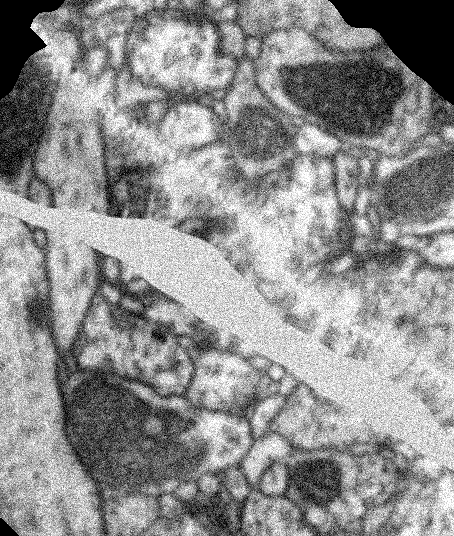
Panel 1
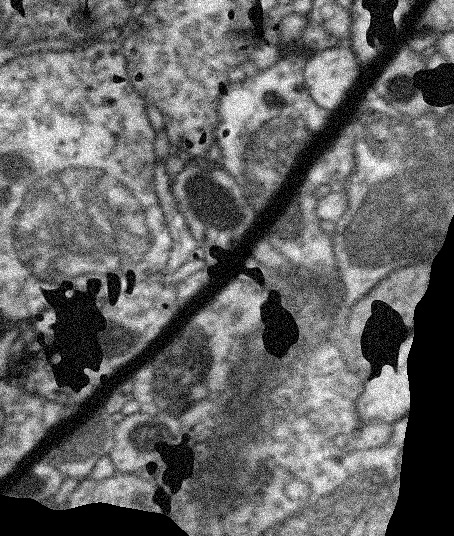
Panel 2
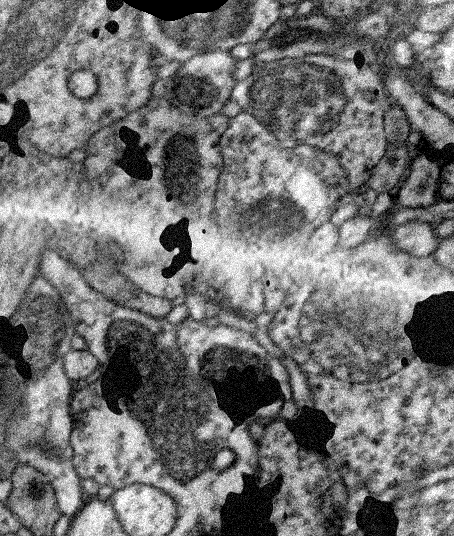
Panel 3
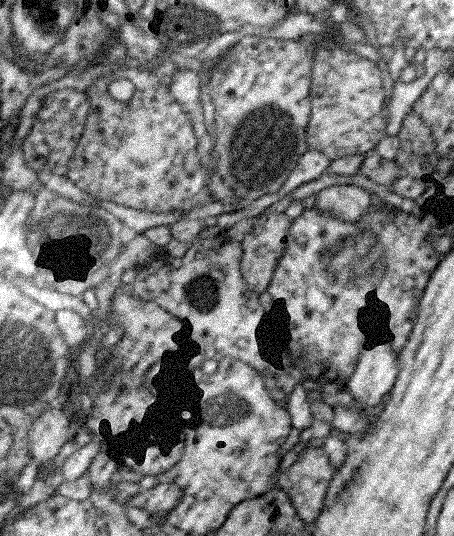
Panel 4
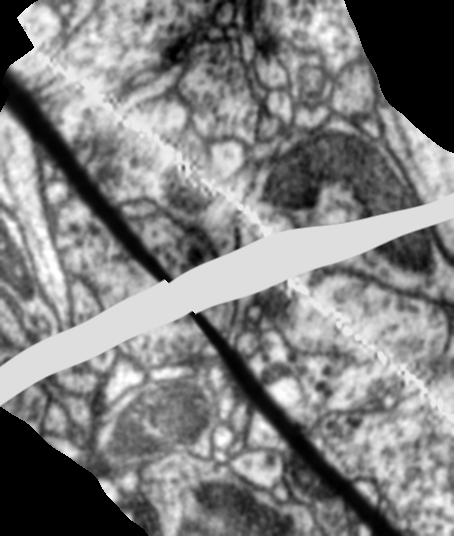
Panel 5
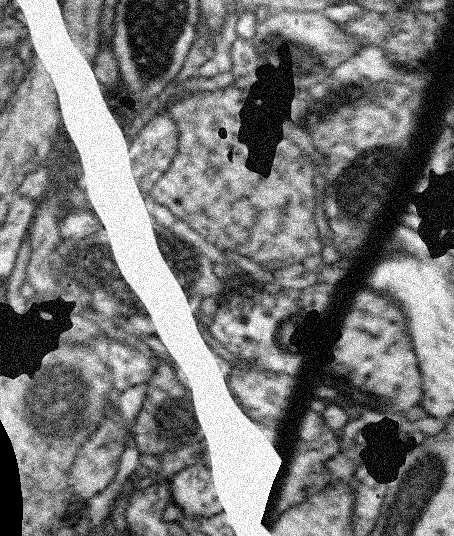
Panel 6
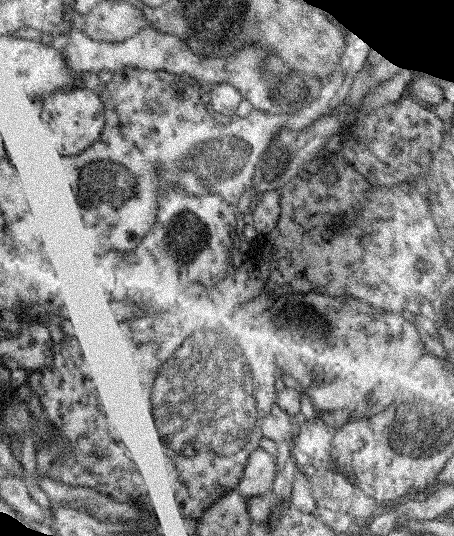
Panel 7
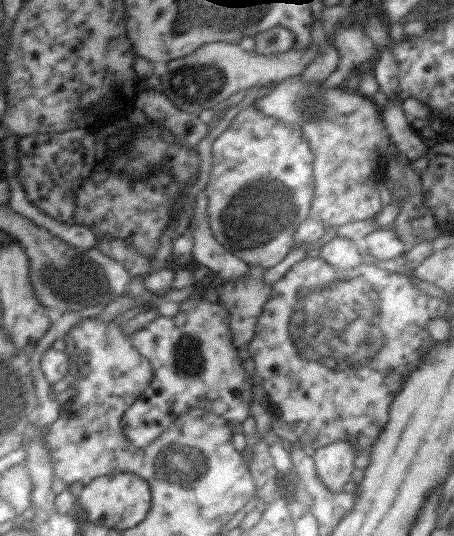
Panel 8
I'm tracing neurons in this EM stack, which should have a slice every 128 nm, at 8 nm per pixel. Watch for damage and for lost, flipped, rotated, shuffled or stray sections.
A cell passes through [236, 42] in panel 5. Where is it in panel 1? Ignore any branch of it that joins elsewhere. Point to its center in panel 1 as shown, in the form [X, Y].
[274, 526]

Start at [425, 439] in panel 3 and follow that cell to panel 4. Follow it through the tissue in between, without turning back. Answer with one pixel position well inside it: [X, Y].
[338, 282]

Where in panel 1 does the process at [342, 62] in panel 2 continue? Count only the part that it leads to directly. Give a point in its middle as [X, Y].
[188, 125]

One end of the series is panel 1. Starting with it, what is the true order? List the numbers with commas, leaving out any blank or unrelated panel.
1, 5, 6, 4, 8, 7, 3, 2

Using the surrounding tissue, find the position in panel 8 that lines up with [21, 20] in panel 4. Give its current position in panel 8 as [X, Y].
[30, 56]

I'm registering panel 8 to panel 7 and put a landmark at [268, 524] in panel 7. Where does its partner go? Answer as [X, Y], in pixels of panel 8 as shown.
[446, 226]

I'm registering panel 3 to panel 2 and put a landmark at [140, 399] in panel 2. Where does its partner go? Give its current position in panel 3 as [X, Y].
[213, 136]

